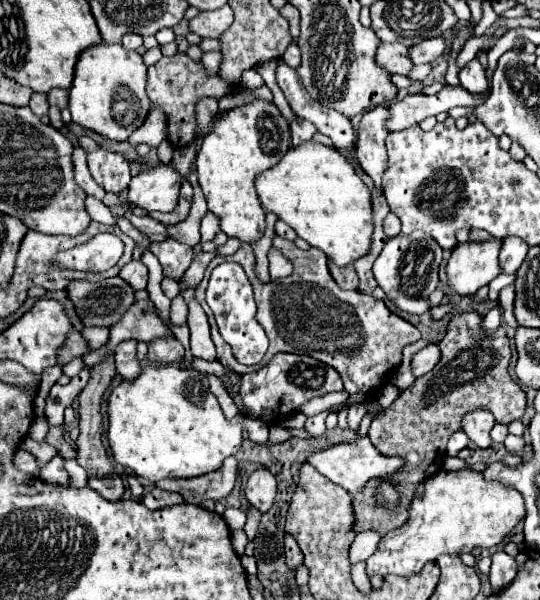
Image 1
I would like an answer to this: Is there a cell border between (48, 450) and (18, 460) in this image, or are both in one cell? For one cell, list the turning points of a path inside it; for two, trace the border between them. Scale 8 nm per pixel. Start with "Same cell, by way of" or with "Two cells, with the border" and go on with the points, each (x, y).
Two cells, with the border (19, 448), (34, 456), (40, 470)

